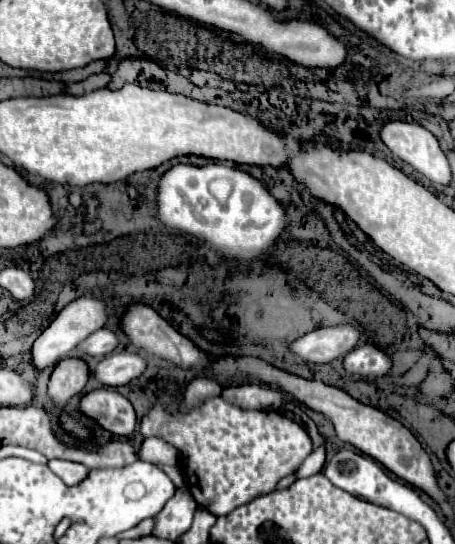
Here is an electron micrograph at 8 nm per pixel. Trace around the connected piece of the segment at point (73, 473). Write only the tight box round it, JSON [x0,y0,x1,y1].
[48,460,88,484]

